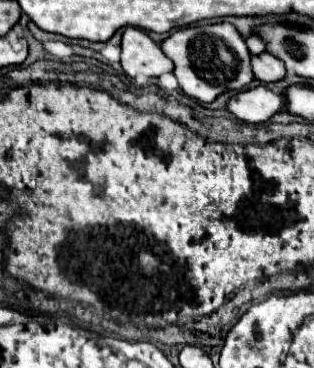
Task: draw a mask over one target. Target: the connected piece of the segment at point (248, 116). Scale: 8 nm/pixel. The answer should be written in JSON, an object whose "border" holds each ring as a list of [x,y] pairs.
{"border":[[[257,86],[253,90],[241,90],[237,96],[229,98],[227,110],[249,124],[267,122],[275,112],[283,110],[283,96],[273,94],[267,86]]]}

